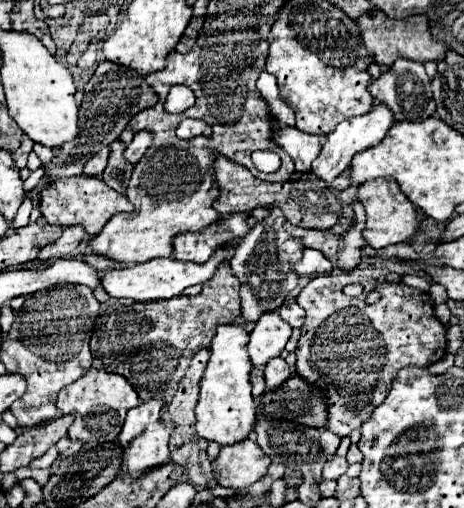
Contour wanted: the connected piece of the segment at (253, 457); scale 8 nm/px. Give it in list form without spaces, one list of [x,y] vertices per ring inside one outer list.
[[[252,438],[244,442],[224,446],[218,458],[212,462],[214,478],[218,484],[234,490],[244,490],[266,476],[272,460],[256,446]]]

